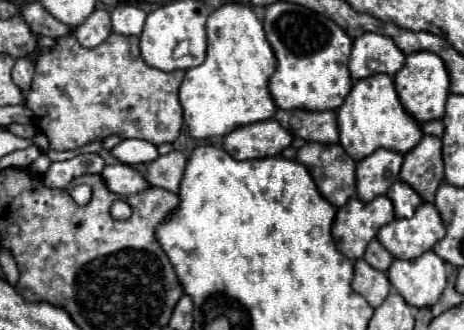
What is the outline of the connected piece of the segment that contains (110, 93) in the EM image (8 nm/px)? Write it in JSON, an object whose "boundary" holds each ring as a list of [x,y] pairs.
{"boundary":[[[112,33],[96,49],[84,49],[78,45],[74,35],[66,35],[58,39],[52,51],[38,55],[32,89],[26,97],[26,107],[34,111],[36,127],[48,137],[54,151],[72,151],[92,141],[104,141],[108,135],[118,135],[124,139],[136,137],[146,139],[154,145],[162,145],[176,141],[182,129],[182,107],[178,103],[178,87],[182,77],[184,71],[164,73],[156,67],[150,67],[140,57],[138,37]]]}

